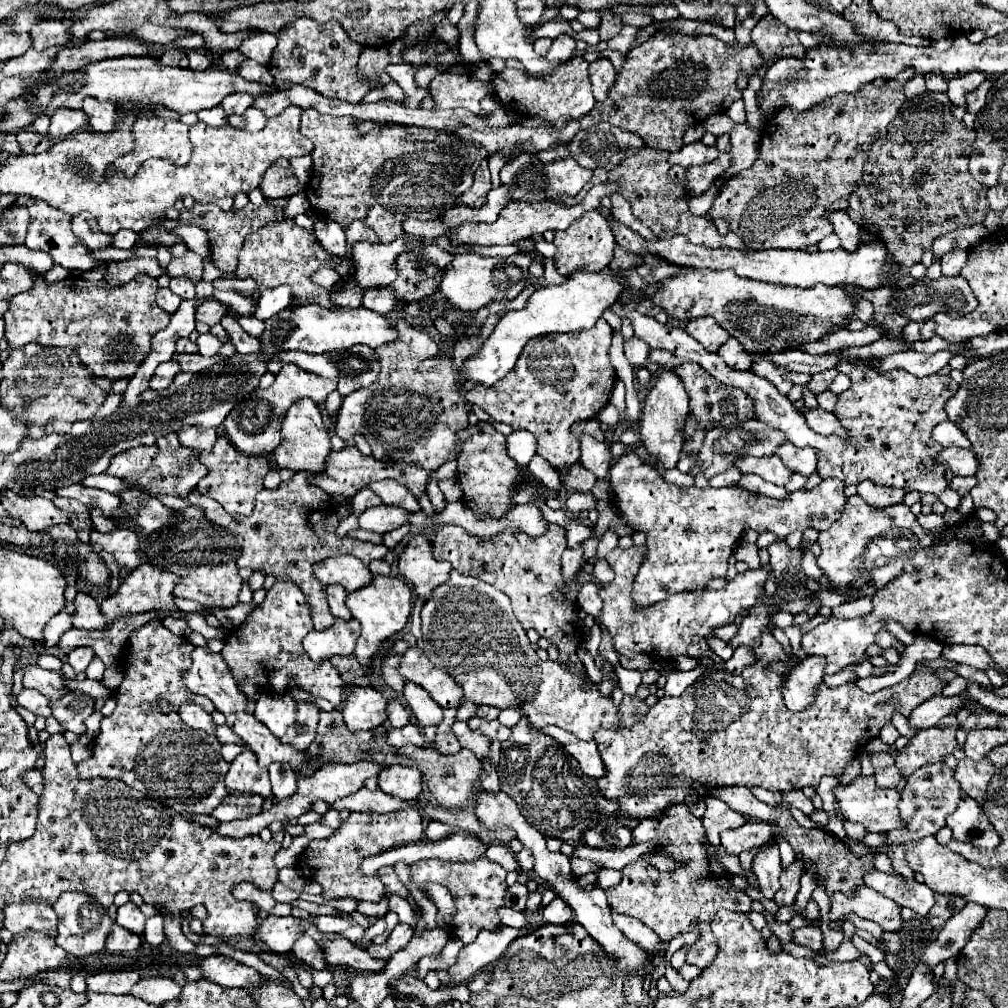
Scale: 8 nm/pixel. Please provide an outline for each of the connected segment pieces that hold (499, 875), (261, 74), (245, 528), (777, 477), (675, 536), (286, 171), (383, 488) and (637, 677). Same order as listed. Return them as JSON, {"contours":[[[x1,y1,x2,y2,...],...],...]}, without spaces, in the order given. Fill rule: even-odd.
{"contours":[[[486,857,476,859,472,863,450,863,442,859,426,859,412,865,412,881,424,889,428,881,442,883,450,889,454,903,456,903,456,915,454,915,454,935,460,937,464,943,472,943,478,931,482,929,498,929,498,909,504,907,504,893,508,889,506,885,506,869,498,863,488,861]],[[246,59,242,65,240,65,240,77,244,81,254,81,254,83,262,83,262,85,270,85,270,95,276,91,274,87,274,77,270,77,270,71,268,67,252,61,252,59]],[[294,473,294,477,290,481,282,481,278,489,264,489,262,493,256,495,258,506,255,503,254,511,248,517,228,515,218,501,210,499,206,495,198,495,196,491,188,493,186,501,188,501,188,505,202,509,206,519,210,519,216,525,228,527,228,529,238,527,238,531,244,539,244,555,250,559,252,569,260,569,266,575,274,575,276,579,290,579,298,587,302,587,304,595,308,597,308,603,314,605,312,607,314,629,322,631,334,623,334,617,328,609,326,589,314,577,312,565,318,561,324,561,326,557,338,555,338,553,354,555,364,565,370,565,370,561,374,561,374,559,384,559,388,549,382,543,376,545,372,541,360,541,360,539,354,539,348,535,338,537,334,531,326,531,324,521,334,511,332,497,328,493,324,493,320,487,312,485,310,477,312,475,308,475,308,473],[308,517,312,517,310,519,312,523,308,521]],[[770,455,770,457,738,457,736,467,740,473,750,473,758,475,764,481,770,481,774,485,786,485,792,473,784,467,780,457]],[[634,447,610,467,610,485,622,517,636,529,646,531,648,557,638,571,632,601,636,607,650,607,678,591,700,591,708,579,724,577,728,559,734,553,742,533,756,529,788,535,808,527,824,531,842,513,844,483,838,479,822,479,814,489,788,493,784,499,750,493,742,487,678,487,666,483,662,475,638,457]],[[278,159,270,169,266,171,262,183,260,183,262,193,266,199,282,199,282,197,292,197,302,191,302,185,294,177,294,171,288,163,288,159]],[[384,479,384,481,376,481,376,483,370,483,372,491,376,495,382,497,382,501,386,505,398,505,398,507,404,507,408,509,410,513,418,513,422,511,416,497,410,493,410,489,406,489,404,485,400,485,398,481,394,479]],[[620,664,614,666,618,677,619,688,627,695,635,695,641,685,642,674,637,670,624,668]]]}

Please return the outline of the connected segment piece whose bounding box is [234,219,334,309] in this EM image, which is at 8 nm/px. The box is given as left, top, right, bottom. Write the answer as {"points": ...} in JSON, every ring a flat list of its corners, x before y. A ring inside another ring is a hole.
{"points":[[284,219,280,223,268,223,244,239,244,247,240,249,240,255,238,255,238,269,234,275,236,279,252,277,258,285,264,285,264,287,290,285,292,295,300,299,300,305,318,303,322,307,334,309,330,301,330,293,324,287,314,285,310,279,320,265,330,265,330,255,318,245,312,233,298,227,294,219]]}

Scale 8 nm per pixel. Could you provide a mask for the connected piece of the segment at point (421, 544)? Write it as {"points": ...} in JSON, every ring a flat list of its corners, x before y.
{"points":[[422,535,414,537,398,559,400,575,414,587,414,593,422,599,428,599,432,591,448,581,450,563,438,563,432,557,430,541]]}

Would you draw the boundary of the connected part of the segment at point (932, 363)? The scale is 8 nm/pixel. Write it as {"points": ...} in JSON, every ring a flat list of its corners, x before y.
{"points":[[902,351,902,353,894,353,890,357,880,359,878,365,880,365,880,371,904,369,904,371,916,375,916,377,926,377,926,375,934,375,942,367,946,367,952,357,954,357,952,351,938,351,934,355,914,353,914,351]]}

